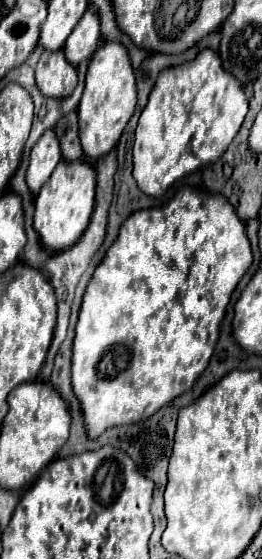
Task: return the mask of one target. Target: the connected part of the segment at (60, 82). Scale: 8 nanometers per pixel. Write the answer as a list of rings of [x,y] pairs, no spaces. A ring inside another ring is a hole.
[[[44,51],[36,65],[36,85],[42,95],[64,99],[76,89],[76,69],[66,61],[62,51]]]

